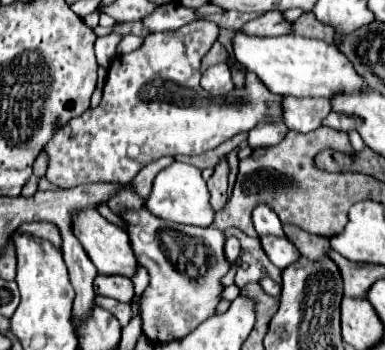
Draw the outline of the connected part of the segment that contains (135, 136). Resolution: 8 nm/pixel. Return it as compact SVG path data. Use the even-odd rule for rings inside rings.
M202 19L176 31L150 33L138 51L114 57L102 103L64 125L46 145L50 157L46 179L66 189L82 183L130 183L144 165L164 155L200 155L260 121L282 121L282 97L266 93L258 79L256 89L244 89L244 97L214 99L200 87L200 61L216 39L218 25ZM174 53L178 53L178 73L174 73ZM174 77L178 77L178 137L174 137ZM146 81L150 81L150 121L146 121ZM82 129L86 129L86 153L82 137L66 137Z

